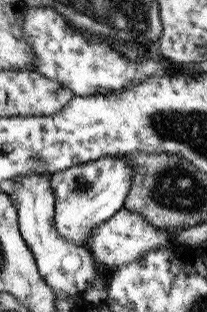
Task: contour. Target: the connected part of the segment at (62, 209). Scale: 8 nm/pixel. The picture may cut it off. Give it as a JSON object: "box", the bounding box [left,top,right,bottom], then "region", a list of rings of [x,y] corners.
{"box":[51,157,133,249],"region":[[[102,157],[89,163],[77,163],[71,168],[54,172],[51,187],[55,193],[54,228],[67,243],[83,249],[94,236],[94,229],[115,216],[127,198],[133,181],[133,166],[122,157]]]}

